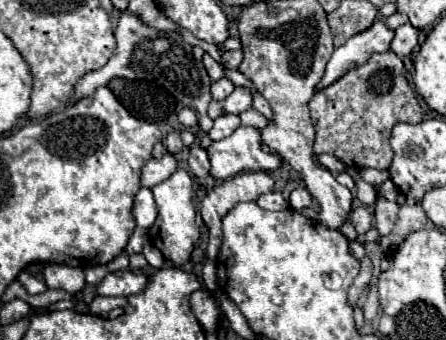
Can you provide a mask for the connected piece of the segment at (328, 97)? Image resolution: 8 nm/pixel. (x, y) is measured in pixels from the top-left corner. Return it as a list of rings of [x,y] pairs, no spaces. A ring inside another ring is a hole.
[[[388,50],[382,54],[374,54],[366,64],[348,70],[340,80],[336,80],[334,84],[316,92],[310,100],[310,118],[316,128],[316,142],[314,142],[316,154],[320,154],[320,152],[334,154],[346,166],[354,166],[354,168],[368,168],[370,166],[370,168],[378,168],[378,170],[388,170],[392,156],[394,156],[394,152],[390,150],[390,144],[388,144],[388,138],[390,138],[394,124],[396,122],[420,122],[422,108],[416,100],[414,90],[408,86],[406,70],[404,70],[400,56],[396,56],[392,50]],[[376,102],[384,104],[384,108],[380,112],[372,114],[370,110],[376,110],[376,108],[372,108],[372,106],[376,106]]]

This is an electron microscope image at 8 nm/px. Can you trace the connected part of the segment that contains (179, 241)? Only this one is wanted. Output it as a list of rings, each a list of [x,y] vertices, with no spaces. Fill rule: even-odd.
[[[176,168],[176,172],[168,180],[164,180],[152,188],[152,194],[156,200],[156,208],[158,208],[158,218],[156,218],[154,226],[150,228],[150,242],[164,254],[166,260],[170,260],[174,266],[182,266],[184,262],[188,262],[190,252],[192,252],[196,240],[200,238],[200,230],[194,222],[196,210],[192,204],[192,194],[194,194],[192,176],[186,170]]]

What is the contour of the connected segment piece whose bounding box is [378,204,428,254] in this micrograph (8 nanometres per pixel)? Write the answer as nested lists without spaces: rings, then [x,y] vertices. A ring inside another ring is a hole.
[[[416,204],[416,206],[402,206],[394,230],[378,242],[380,250],[382,250],[384,254],[390,254],[392,250],[398,248],[400,242],[404,242],[404,238],[406,238],[408,234],[412,234],[412,232],[424,228],[426,222],[428,222],[428,218],[426,218],[426,214],[424,214],[424,210],[422,210],[420,204]]]

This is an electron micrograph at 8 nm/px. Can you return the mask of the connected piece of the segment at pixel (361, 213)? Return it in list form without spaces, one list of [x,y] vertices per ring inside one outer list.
[[[364,206],[356,208],[356,210],[352,212],[352,226],[356,228],[358,234],[368,232],[368,230],[372,228],[372,214],[370,214]]]

